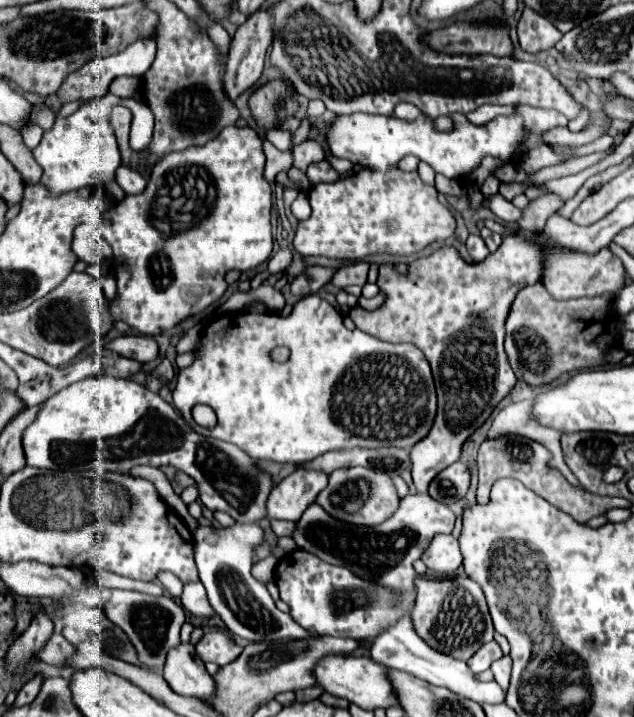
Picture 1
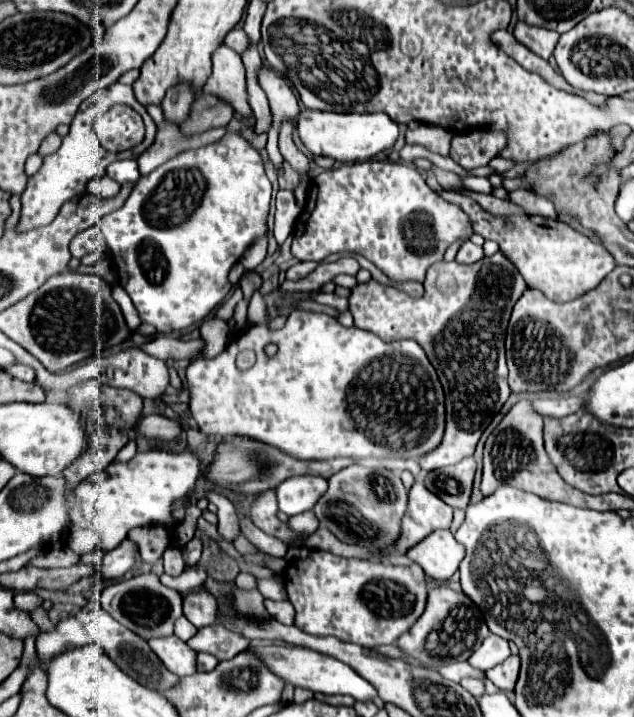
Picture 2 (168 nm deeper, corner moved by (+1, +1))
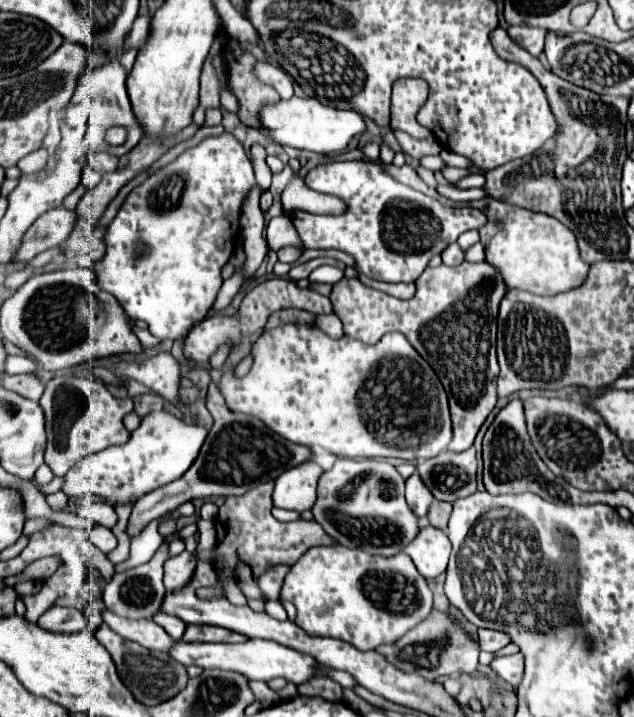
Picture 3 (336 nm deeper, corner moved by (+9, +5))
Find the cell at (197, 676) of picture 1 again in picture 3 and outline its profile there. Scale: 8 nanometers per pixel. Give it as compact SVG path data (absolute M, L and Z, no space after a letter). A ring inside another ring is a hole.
M107 608L101 612L101 616L103 616L103 622L107 626L111 626L111 630L115 630L119 636L123 636L127 640L135 640L137 644L141 644L149 650L167 652L175 644L175 640L153 620L119 618L117 614L111 614L111 610L107 610Z

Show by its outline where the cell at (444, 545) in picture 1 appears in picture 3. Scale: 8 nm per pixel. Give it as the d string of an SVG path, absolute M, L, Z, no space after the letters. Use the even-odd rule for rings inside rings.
M423 526L419 536L403 552L411 556L415 568L423 578L437 578L447 568L451 542L443 530Z

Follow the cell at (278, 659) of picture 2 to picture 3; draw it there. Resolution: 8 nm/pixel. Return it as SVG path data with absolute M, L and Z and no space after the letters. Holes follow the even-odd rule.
M251 638L243 644L211 644L211 642L183 642L177 640L175 646L171 646L169 656L181 662L183 666L199 666L205 670L231 670L243 674L247 680L263 680L269 682L273 678L285 678L293 684L303 684L315 676L315 660L307 654L295 652L287 646L281 646L271 640L257 640Z

